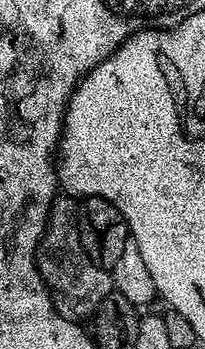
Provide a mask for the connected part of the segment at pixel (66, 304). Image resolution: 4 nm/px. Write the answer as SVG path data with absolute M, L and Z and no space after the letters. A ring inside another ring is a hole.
M57 197L48 213L48 223L36 255L36 266L52 298L52 307L72 322L91 319L98 304L113 293L111 273L103 270L86 252L80 239L80 212L75 198Z

